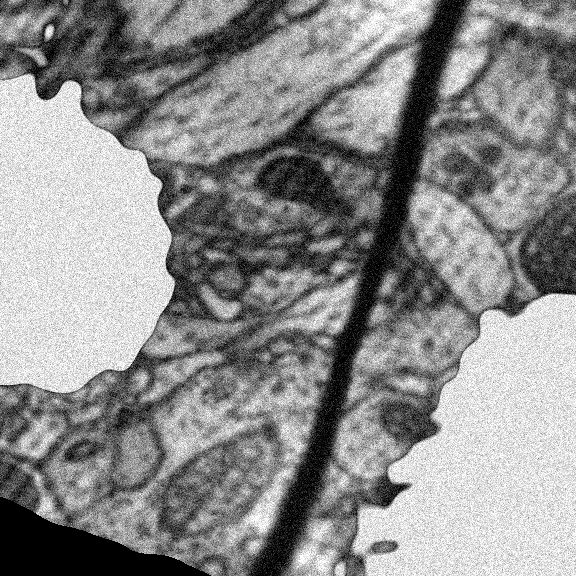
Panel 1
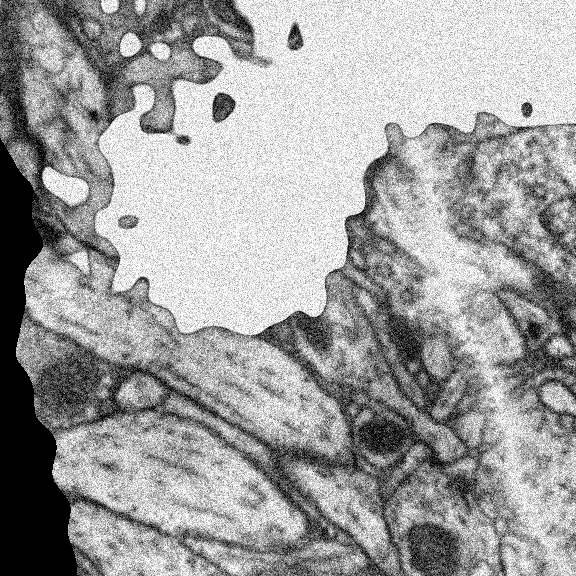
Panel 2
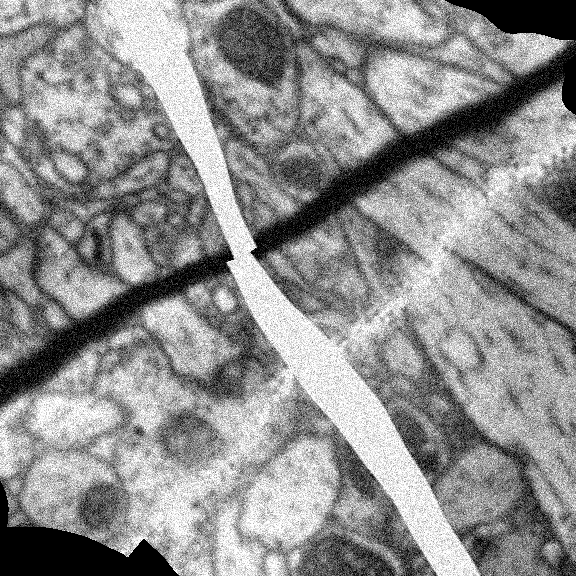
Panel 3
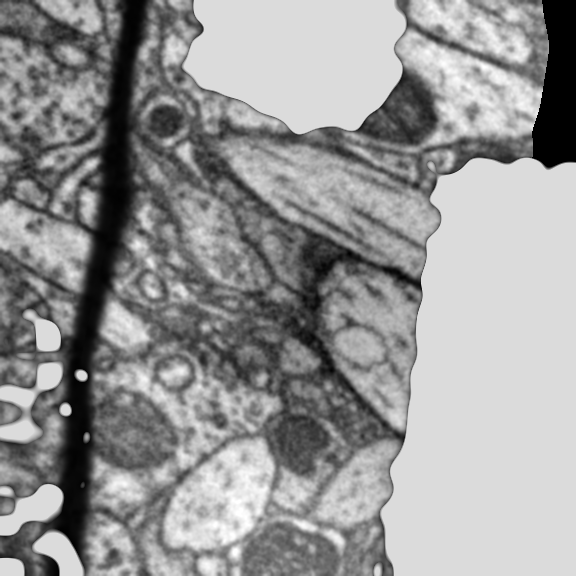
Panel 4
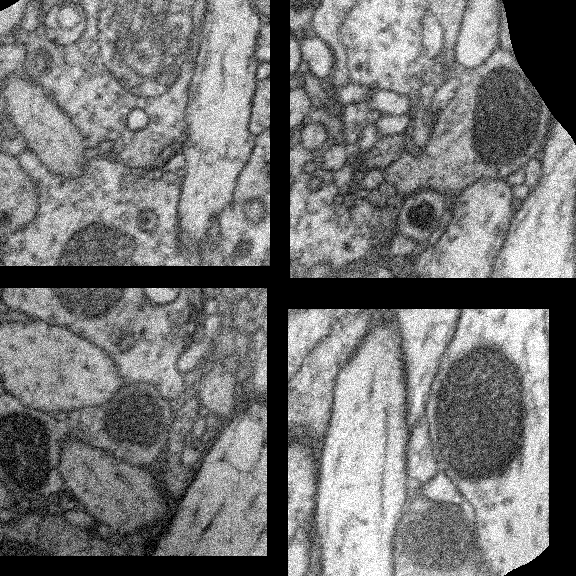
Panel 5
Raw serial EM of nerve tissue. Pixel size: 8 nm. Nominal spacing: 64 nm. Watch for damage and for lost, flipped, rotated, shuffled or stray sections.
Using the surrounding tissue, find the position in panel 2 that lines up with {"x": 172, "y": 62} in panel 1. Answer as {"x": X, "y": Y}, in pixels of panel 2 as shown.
{"x": 261, "y": 470}

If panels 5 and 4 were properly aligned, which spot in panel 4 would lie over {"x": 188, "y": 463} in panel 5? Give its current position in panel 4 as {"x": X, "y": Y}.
{"x": 356, "y": 408}

